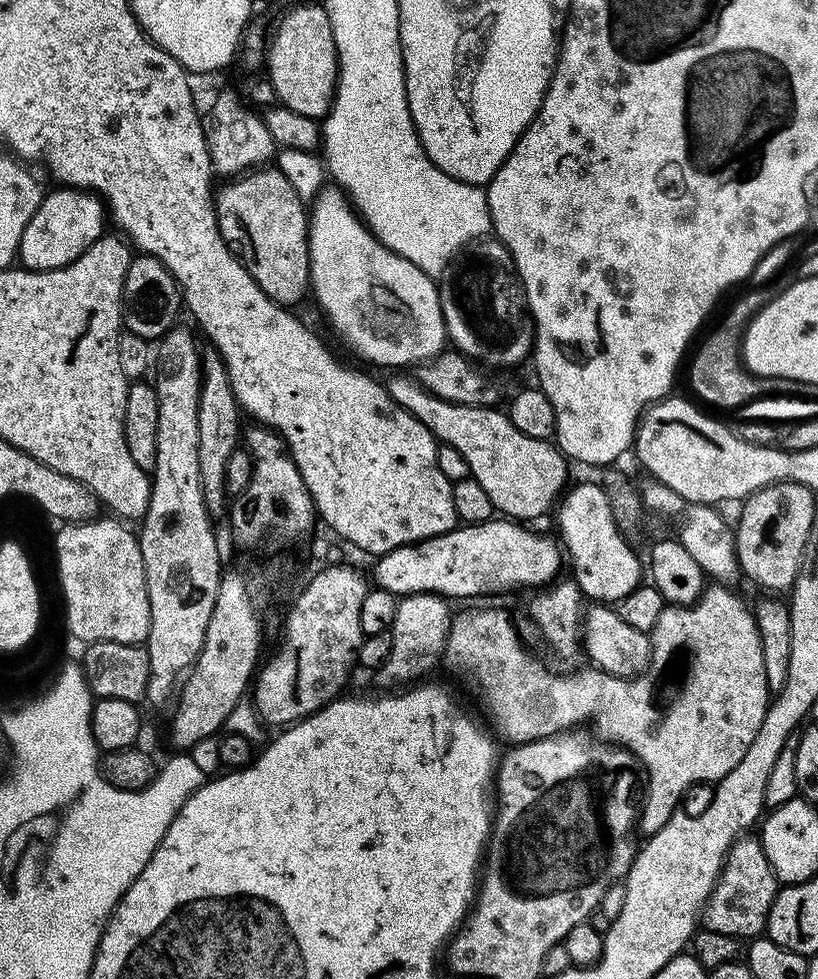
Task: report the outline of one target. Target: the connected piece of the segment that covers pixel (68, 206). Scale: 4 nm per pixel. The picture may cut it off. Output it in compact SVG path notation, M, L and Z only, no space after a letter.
M56 190L43 197L40 209L32 215L30 222L26 222L26 230L22 230L18 260L23 267L30 272L53 272L56 268L64 268L67 264L73 264L78 257L84 253L88 245L99 240L104 231L104 220L106 224L106 208L95 195L88 194L83 198L84 204L79 200L77 193L72 190Z

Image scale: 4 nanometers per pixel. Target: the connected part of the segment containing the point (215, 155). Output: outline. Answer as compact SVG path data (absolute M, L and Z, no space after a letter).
M224 92L217 98L216 105L212 108L212 121L209 119L206 124L208 153L212 166L219 175L221 172L222 175L228 176L224 178L236 178L257 166L267 165L264 163L272 155L273 159L278 152L276 140L264 124L263 115L256 113L255 116L250 110L252 108L236 92L235 94Z

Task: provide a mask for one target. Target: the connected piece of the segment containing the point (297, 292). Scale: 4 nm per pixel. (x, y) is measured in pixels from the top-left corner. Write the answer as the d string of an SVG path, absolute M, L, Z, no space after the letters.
M256 170L235 182L225 183L228 185L221 192L219 189L214 200L216 214L225 240L237 240L240 243L239 255L258 286L281 308L292 310L310 292L310 216L306 211L305 201L279 170L264 171L268 170Z

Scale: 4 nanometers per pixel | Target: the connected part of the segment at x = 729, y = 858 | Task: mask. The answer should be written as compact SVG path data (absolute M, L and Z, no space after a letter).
M748 834L741 835L724 857L724 866L720 869L714 891L703 905L703 927L709 932L721 932L741 938L759 937L766 928L770 903L768 887L771 884L774 884L774 873L768 865L768 855L764 852L763 843L756 838L751 840Z

